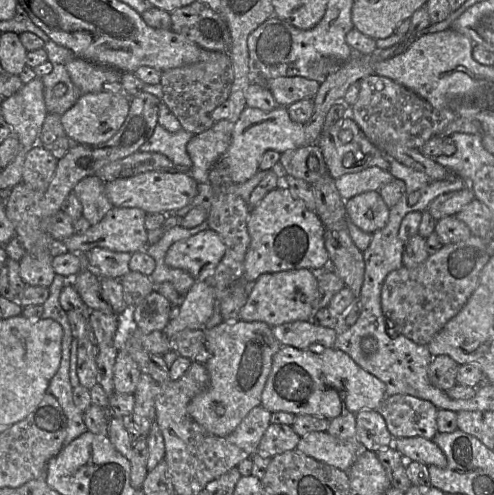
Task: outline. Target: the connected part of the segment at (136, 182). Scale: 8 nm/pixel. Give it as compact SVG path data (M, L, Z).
M148 171L107 181L105 191L114 207L137 207L147 214L178 210L190 204L198 192L198 182L185 172Z

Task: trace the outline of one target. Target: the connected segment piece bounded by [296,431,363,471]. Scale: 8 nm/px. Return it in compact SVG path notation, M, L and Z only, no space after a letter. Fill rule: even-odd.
M311 432L300 438L296 449L318 461L348 471L362 449L359 442L344 442L325 432Z

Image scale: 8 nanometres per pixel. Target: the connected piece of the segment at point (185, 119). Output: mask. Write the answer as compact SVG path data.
M202 48L197 62L162 71L162 101L177 117L184 130L200 134L214 125L212 111L229 98L233 80L233 65L229 53Z

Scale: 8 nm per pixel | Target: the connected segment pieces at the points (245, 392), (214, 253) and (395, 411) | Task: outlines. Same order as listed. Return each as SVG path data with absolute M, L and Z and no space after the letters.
M222 322L212 329L204 330L211 357L204 364L209 373L209 384L188 404L189 416L205 430L219 437L232 433L244 417L256 406L261 405L261 395L272 368L273 356L282 345L275 338L272 327L264 322Z
M207 229L175 242L166 253L165 264L188 272L196 281L205 281L214 273L225 252L220 236Z
M395 394L386 397L376 410L385 419L387 428L394 439L420 436L433 440L438 432L438 408L428 400L407 394Z

